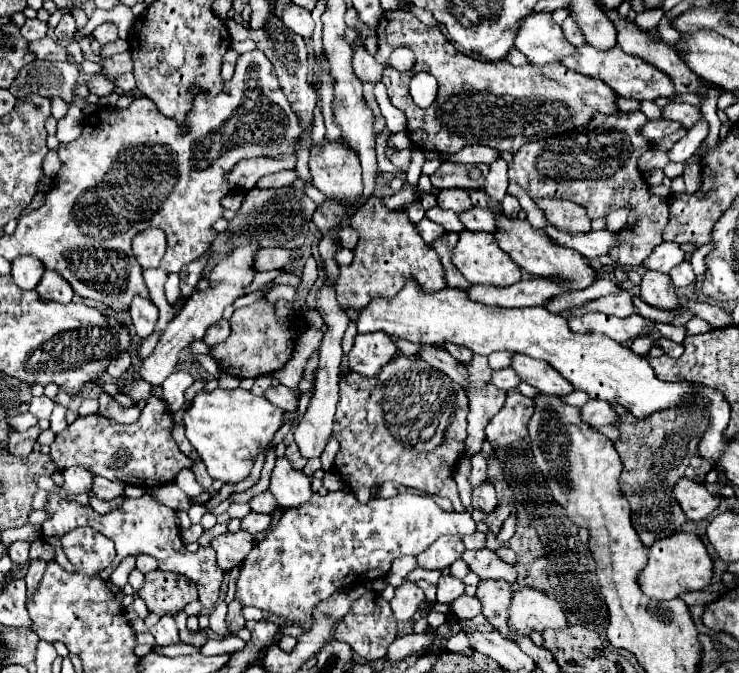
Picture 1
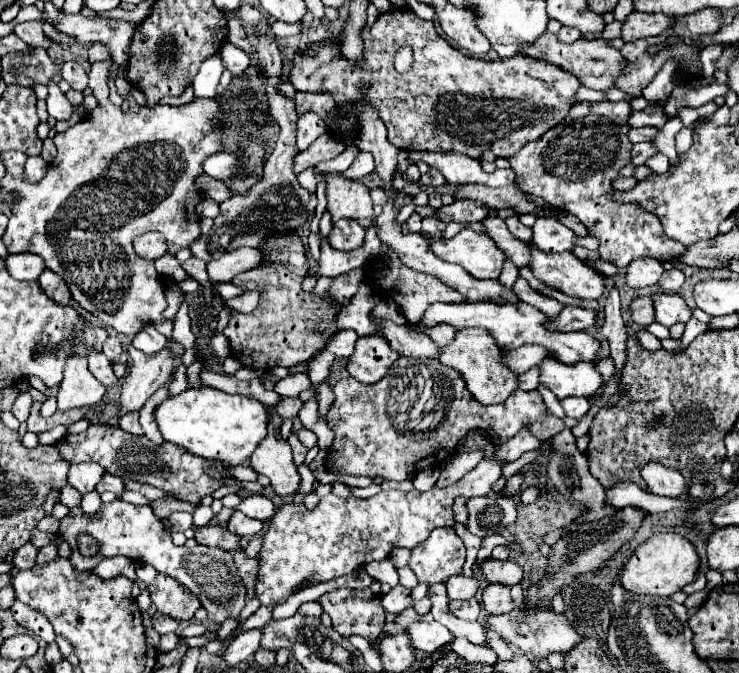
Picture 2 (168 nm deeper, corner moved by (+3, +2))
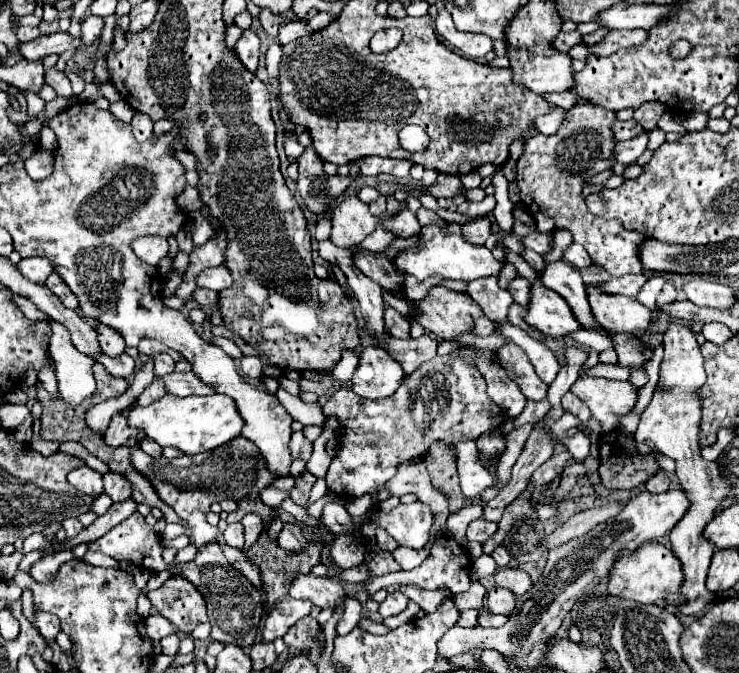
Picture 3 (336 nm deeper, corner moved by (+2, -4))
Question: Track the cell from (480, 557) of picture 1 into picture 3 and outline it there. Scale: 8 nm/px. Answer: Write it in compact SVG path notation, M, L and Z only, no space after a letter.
M500 568L494 574L494 582L496 582L496 586L512 590L516 596L526 594L532 588L530 576L520 568Z

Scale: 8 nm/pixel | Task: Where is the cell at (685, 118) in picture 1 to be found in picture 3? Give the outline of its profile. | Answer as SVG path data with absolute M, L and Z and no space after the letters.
M614 120L614 140L616 142L622 142L622 140L630 140L634 136L638 136L640 132L644 132L644 128L640 128L634 120L628 120L628 122L620 122L620 120Z

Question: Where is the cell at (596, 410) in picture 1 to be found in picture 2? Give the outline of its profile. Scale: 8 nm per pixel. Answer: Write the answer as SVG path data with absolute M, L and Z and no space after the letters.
M565 398L565 400L561 400L561 406L565 408L565 414L569 418L581 420L589 410L589 400L587 398Z

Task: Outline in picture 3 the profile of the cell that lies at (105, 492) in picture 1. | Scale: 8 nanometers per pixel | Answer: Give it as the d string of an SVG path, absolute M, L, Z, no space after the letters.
M106 472L104 476L104 492L114 500L114 502L124 502L132 496L132 484L116 472Z

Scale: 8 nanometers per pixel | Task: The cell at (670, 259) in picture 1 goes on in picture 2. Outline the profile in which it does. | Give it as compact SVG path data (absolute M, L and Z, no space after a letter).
M641 258L633 260L633 264L627 266L627 284L633 288L645 288L645 286L655 286L663 274L663 264L661 260L653 258Z

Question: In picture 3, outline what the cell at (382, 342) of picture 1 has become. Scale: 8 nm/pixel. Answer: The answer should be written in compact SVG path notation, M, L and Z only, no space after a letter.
M380 346L364 348L352 378L352 390L368 400L390 398L402 382L402 366Z

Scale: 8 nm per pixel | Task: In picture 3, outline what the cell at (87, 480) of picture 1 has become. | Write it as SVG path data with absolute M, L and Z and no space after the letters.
M88 466L72 468L68 474L68 482L84 494L100 494L102 492L102 474Z

